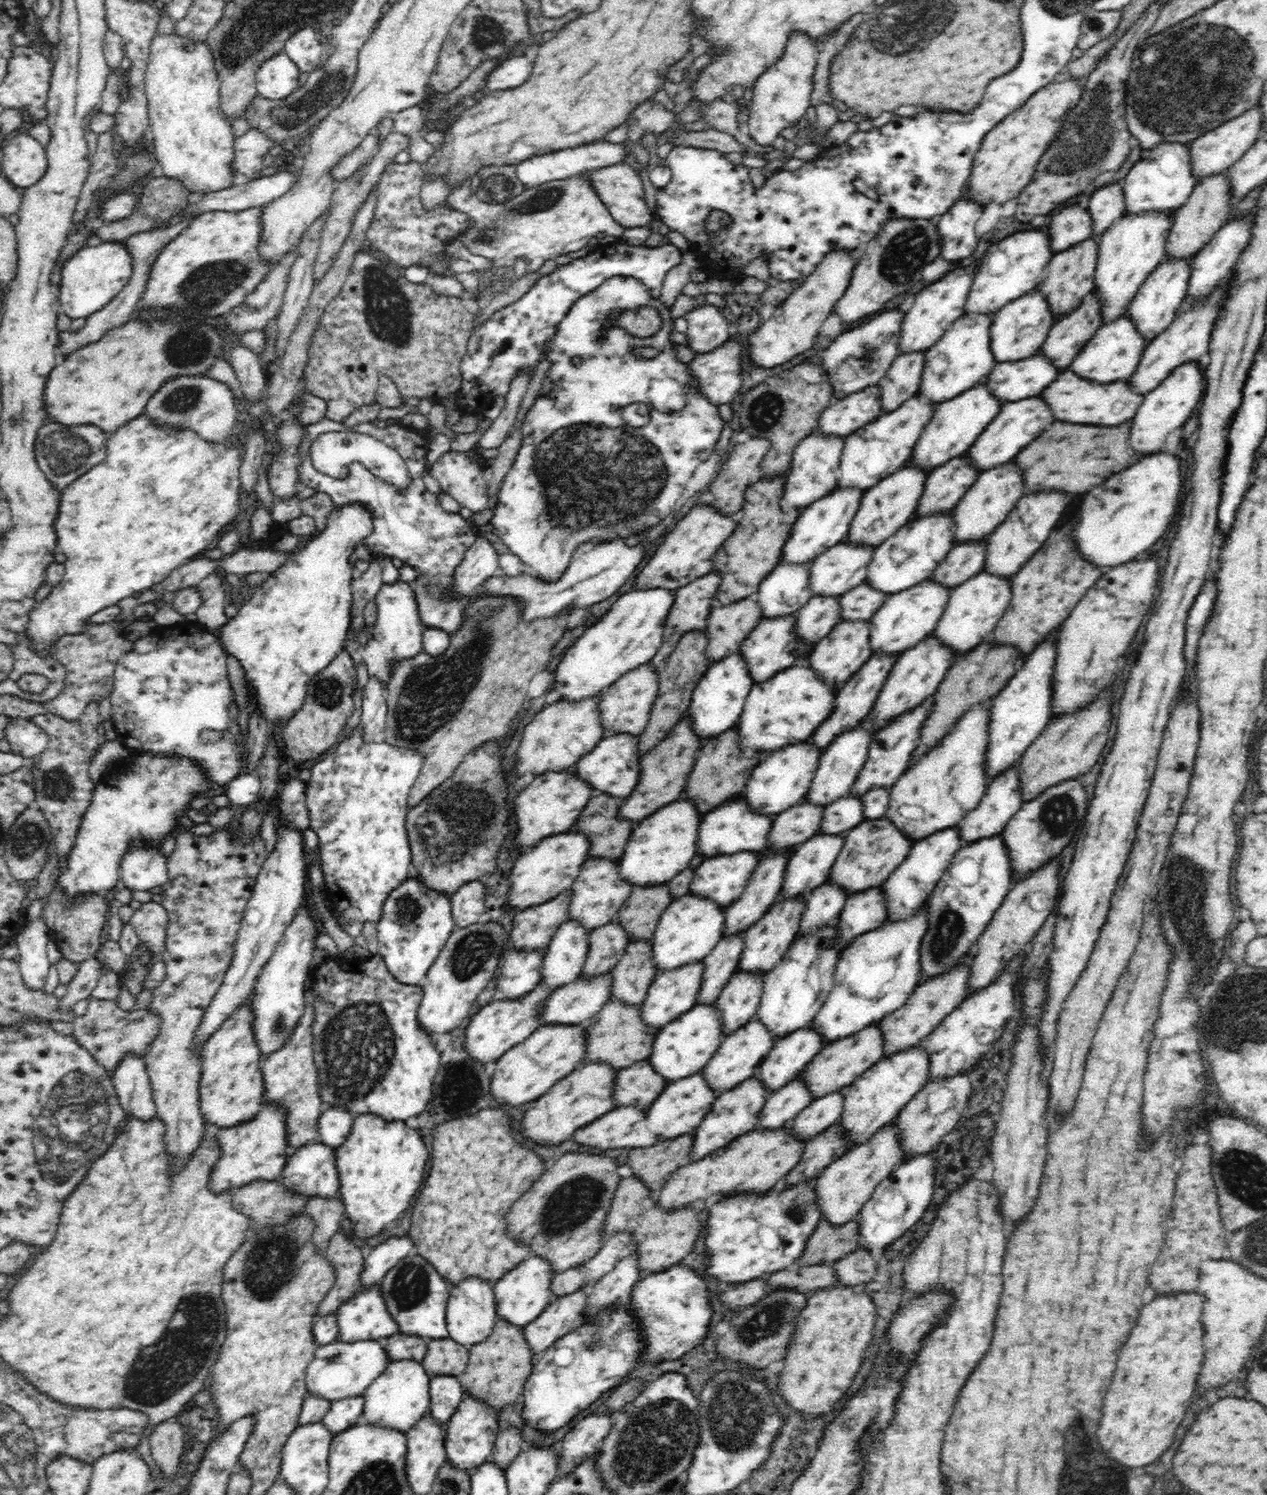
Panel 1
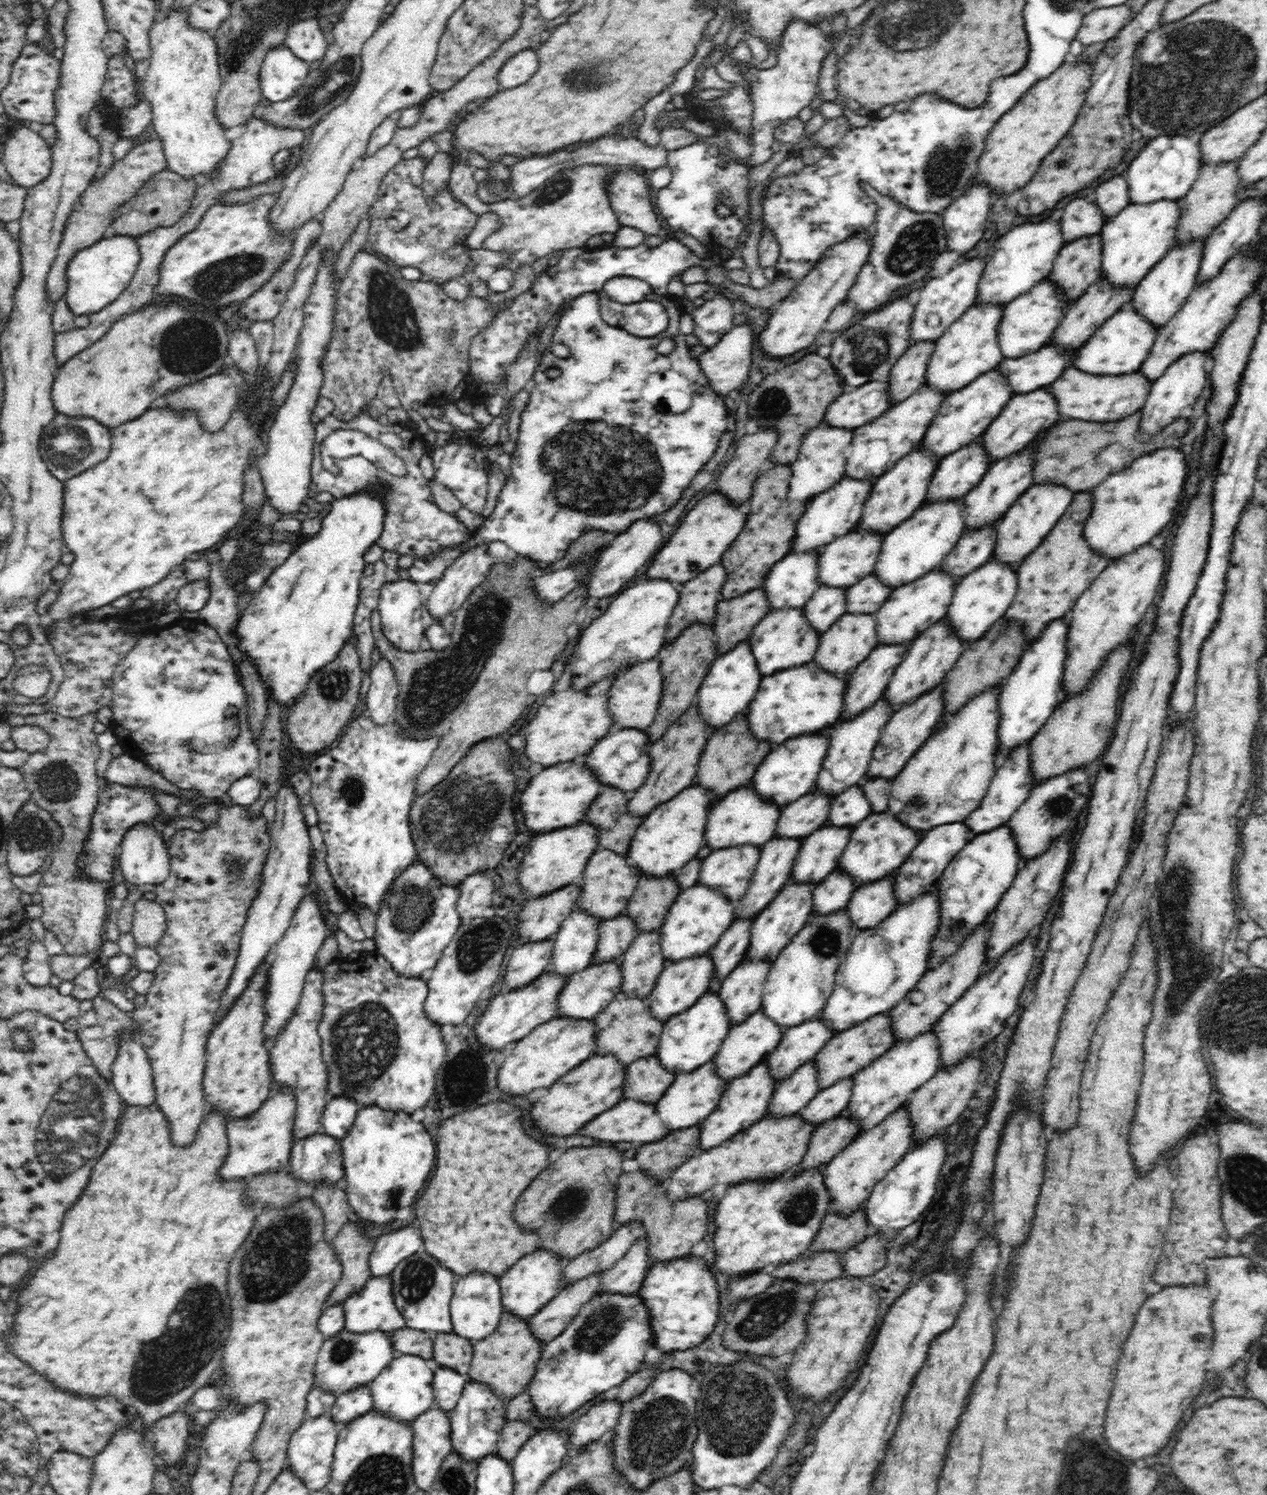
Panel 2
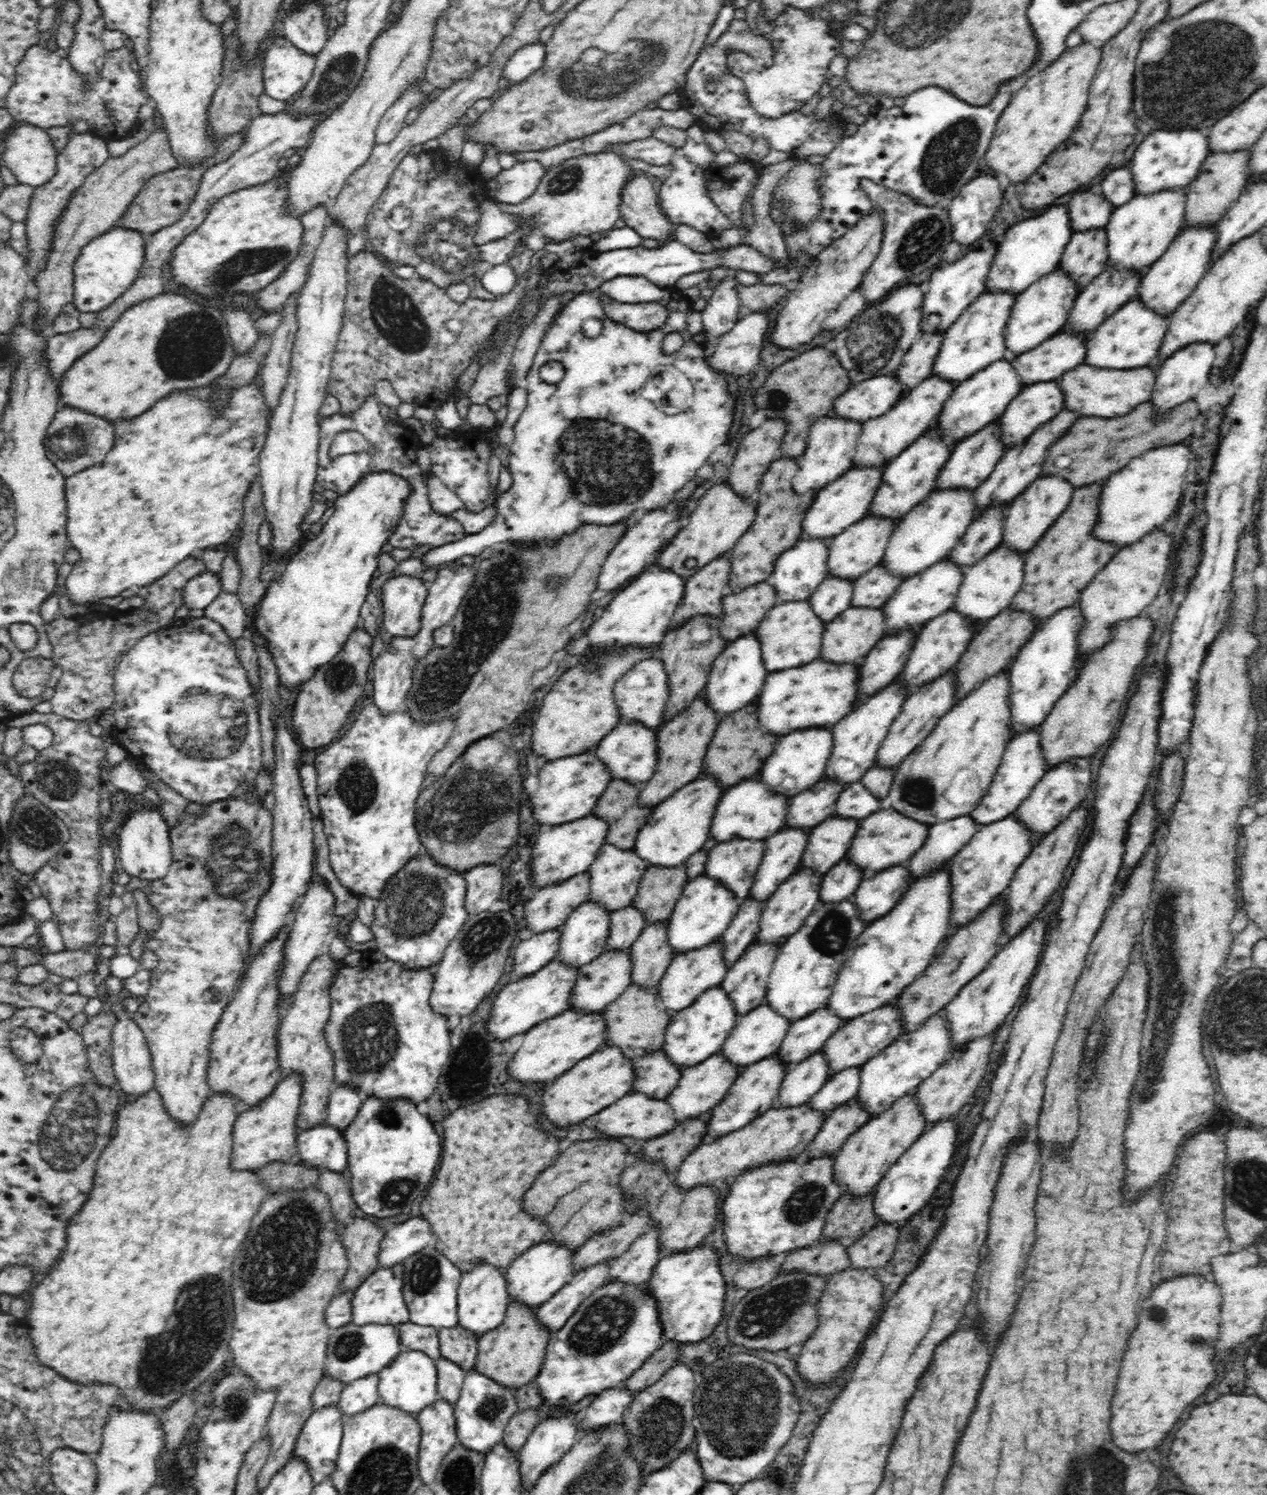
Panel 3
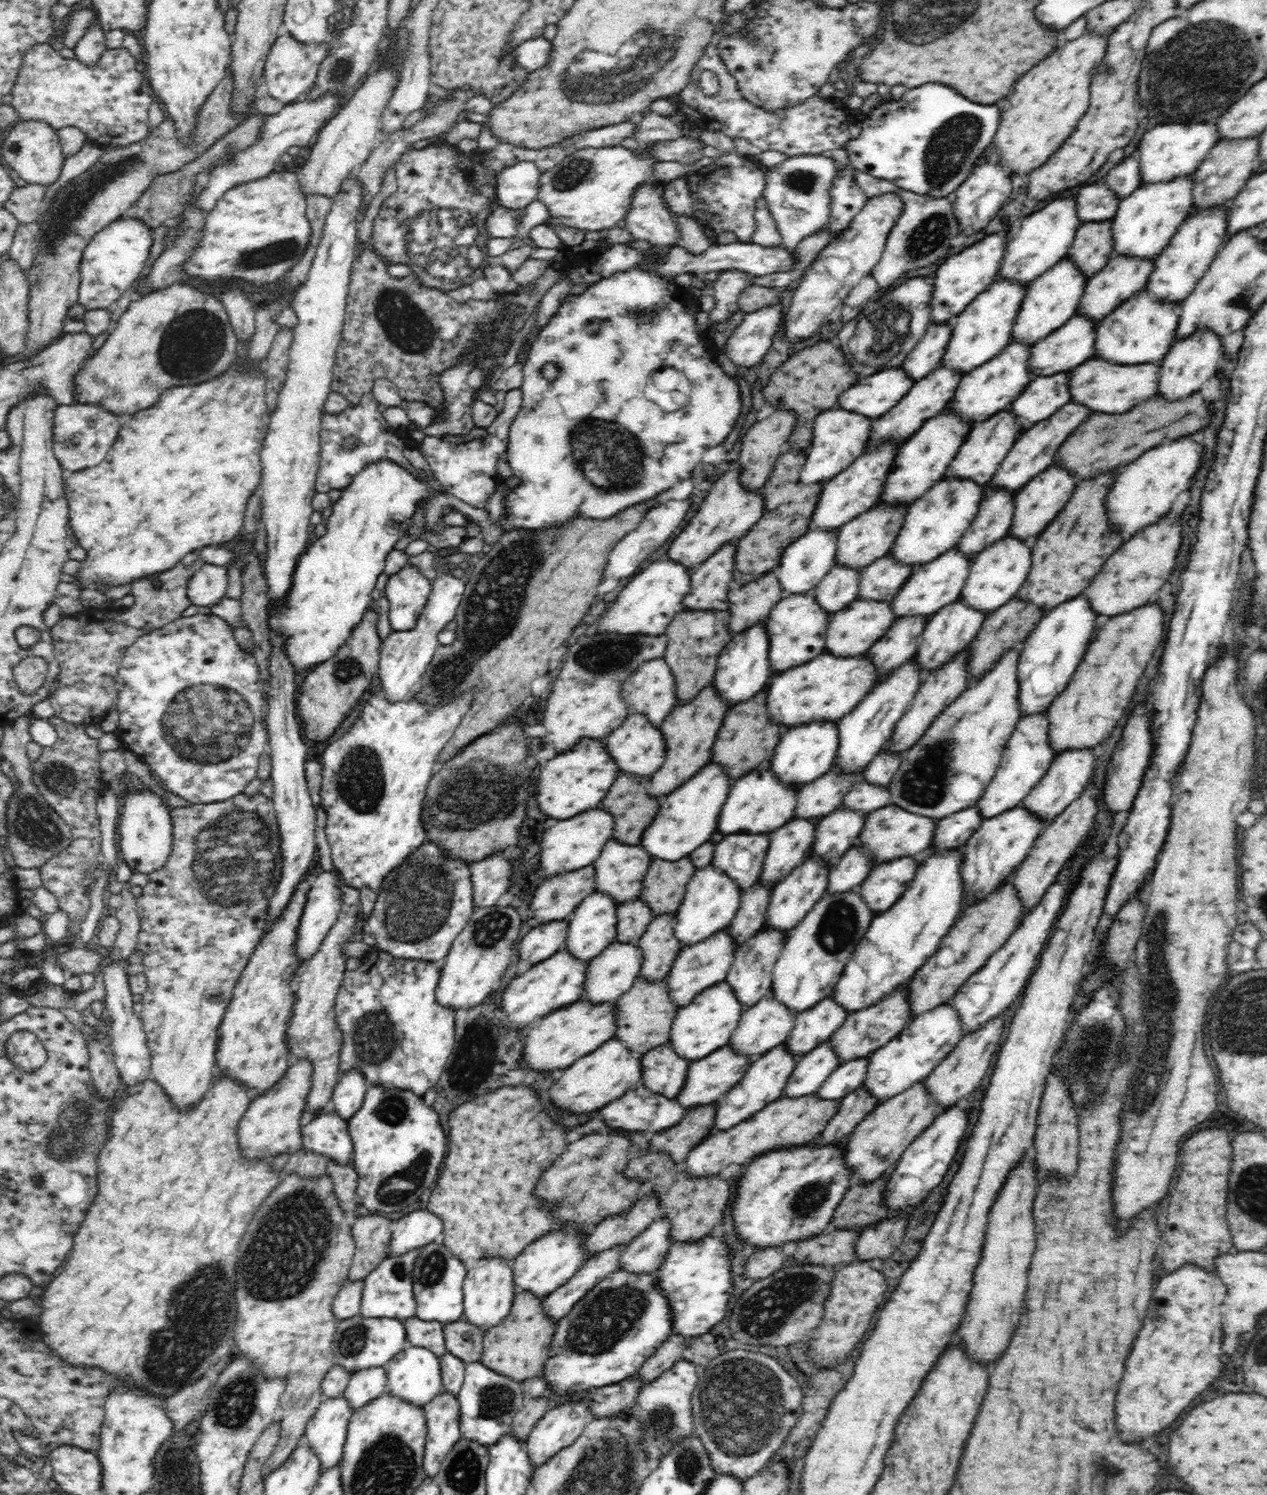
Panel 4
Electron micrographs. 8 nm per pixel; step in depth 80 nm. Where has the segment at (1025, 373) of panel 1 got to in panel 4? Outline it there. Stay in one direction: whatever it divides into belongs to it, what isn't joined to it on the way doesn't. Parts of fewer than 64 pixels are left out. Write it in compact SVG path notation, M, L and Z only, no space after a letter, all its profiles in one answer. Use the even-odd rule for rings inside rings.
M1075 314L1060 328L1054 330L1032 346L1027 363L1032 376L1052 376L1058 372L1069 372L1079 364L1095 356L1096 327L1098 322Z

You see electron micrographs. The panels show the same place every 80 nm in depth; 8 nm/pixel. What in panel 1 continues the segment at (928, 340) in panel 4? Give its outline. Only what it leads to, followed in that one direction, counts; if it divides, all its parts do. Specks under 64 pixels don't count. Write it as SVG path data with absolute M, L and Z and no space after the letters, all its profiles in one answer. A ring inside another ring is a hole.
M925 351L899 354L896 360L890 365L890 368L885 372L884 378L878 381L880 402L884 412L892 412L892 410L896 410L896 408L900 408L903 402L906 402L919 392L924 368L924 357Z

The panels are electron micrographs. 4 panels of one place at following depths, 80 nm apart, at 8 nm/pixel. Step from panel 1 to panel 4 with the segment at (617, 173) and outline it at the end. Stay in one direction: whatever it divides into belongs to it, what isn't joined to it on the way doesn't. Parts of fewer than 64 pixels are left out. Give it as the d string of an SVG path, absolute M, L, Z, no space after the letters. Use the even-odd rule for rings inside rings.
M642 183L635 188L624 222L634 240L646 240L661 249L681 245L675 216L666 206L662 191L652 183Z

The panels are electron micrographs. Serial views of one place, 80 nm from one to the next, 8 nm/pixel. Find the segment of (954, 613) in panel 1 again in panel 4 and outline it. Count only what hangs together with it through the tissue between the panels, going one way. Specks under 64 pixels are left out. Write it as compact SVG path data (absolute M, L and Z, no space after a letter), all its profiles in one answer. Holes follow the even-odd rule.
M1006 536L980 552L971 562L968 578L961 590L962 601L968 607L986 614L994 613L1004 604L1011 602L1026 582L1031 565L1032 547L1032 543L1024 543Z

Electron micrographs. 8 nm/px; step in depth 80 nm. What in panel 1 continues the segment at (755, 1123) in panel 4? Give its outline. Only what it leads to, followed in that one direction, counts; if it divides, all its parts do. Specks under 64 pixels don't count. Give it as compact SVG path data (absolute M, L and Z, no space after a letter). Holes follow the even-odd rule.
M789 1124L776 1130L756 1128L738 1136L723 1149L680 1167L670 1175L666 1184L655 1195L658 1200L657 1206L661 1210L670 1212L670 1210L684 1208L698 1200L708 1200L714 1194L729 1196L740 1194L740 1192L748 1194L768 1192L769 1189L780 1185L802 1156L806 1142L792 1138L790 1130Z

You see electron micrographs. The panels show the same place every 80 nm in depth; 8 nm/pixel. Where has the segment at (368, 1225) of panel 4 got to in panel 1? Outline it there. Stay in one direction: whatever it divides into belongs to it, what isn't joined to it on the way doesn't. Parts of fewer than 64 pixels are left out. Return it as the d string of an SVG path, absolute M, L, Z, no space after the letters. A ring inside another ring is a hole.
M341 1231L330 1239L324 1255L334 1267L335 1283L318 1305L316 1316L328 1316L337 1312L344 1302L362 1290L361 1274L365 1254Z

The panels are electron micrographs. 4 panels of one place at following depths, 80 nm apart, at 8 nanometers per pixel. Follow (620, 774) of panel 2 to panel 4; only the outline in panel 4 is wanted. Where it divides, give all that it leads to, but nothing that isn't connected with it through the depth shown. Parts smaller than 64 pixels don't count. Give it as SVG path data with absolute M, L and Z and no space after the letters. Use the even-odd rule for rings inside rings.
M631 713L627 719L604 738L608 754L618 765L622 774L634 776L652 776L664 762L666 755L666 743L659 727L654 726L647 716Z

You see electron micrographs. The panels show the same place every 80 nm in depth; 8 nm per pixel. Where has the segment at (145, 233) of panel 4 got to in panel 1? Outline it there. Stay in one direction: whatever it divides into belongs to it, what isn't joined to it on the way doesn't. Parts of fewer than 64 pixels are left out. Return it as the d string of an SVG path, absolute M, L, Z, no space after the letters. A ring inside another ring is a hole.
M99 242L84 246L63 262L62 278L56 288L60 311L70 318L86 318L98 312L118 294L132 276L132 257L121 242Z

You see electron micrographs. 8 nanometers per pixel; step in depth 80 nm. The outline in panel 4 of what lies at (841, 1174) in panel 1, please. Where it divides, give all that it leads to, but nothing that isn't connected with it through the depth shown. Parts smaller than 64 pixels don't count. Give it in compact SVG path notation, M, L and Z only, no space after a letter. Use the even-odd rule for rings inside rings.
M924 1082L913 1085L886 1102L878 1103L845 1139L844 1158L853 1172L854 1182L870 1184L872 1180L878 1180L884 1172L892 1171L907 1146L932 1124L940 1112L941 1108L931 1100Z

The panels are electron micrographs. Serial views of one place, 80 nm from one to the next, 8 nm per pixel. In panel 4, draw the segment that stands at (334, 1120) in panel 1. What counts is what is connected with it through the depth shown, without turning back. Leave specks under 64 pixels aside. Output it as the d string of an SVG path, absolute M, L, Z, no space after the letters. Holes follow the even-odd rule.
M355 1068L342 1073L331 1098L333 1112L349 1121L362 1106L368 1087L365 1076Z

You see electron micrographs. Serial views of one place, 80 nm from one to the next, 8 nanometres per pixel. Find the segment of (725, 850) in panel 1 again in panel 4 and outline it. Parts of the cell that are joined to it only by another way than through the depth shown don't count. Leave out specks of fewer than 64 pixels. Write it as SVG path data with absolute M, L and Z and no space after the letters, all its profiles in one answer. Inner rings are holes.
M767 765L733 780L732 788L722 805L717 832L723 835L736 833L769 834L784 826L794 817L798 786L780 782Z

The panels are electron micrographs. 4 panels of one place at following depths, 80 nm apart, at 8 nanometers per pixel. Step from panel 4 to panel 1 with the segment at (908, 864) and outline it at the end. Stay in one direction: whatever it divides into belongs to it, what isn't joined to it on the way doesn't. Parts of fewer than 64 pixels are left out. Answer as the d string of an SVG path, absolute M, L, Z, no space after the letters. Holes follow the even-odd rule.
M881 886L849 895L836 918L837 944L846 949L860 934L876 930L887 921L885 896Z

